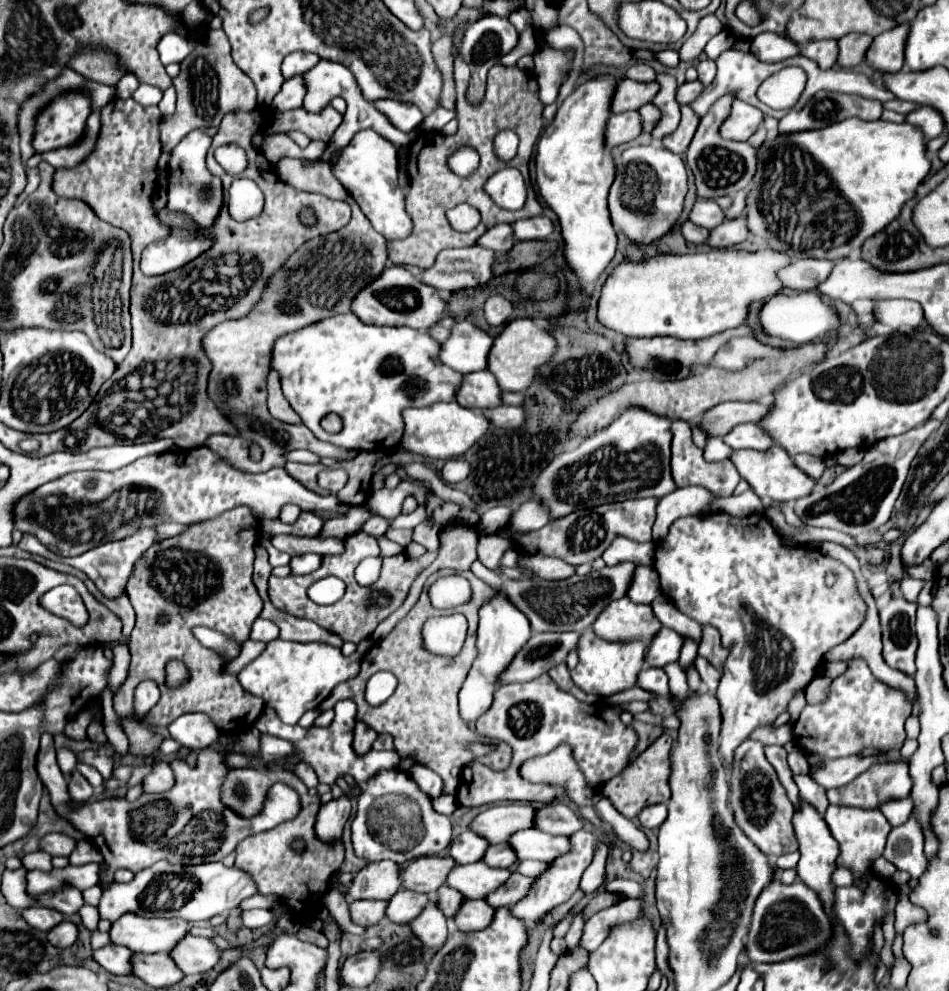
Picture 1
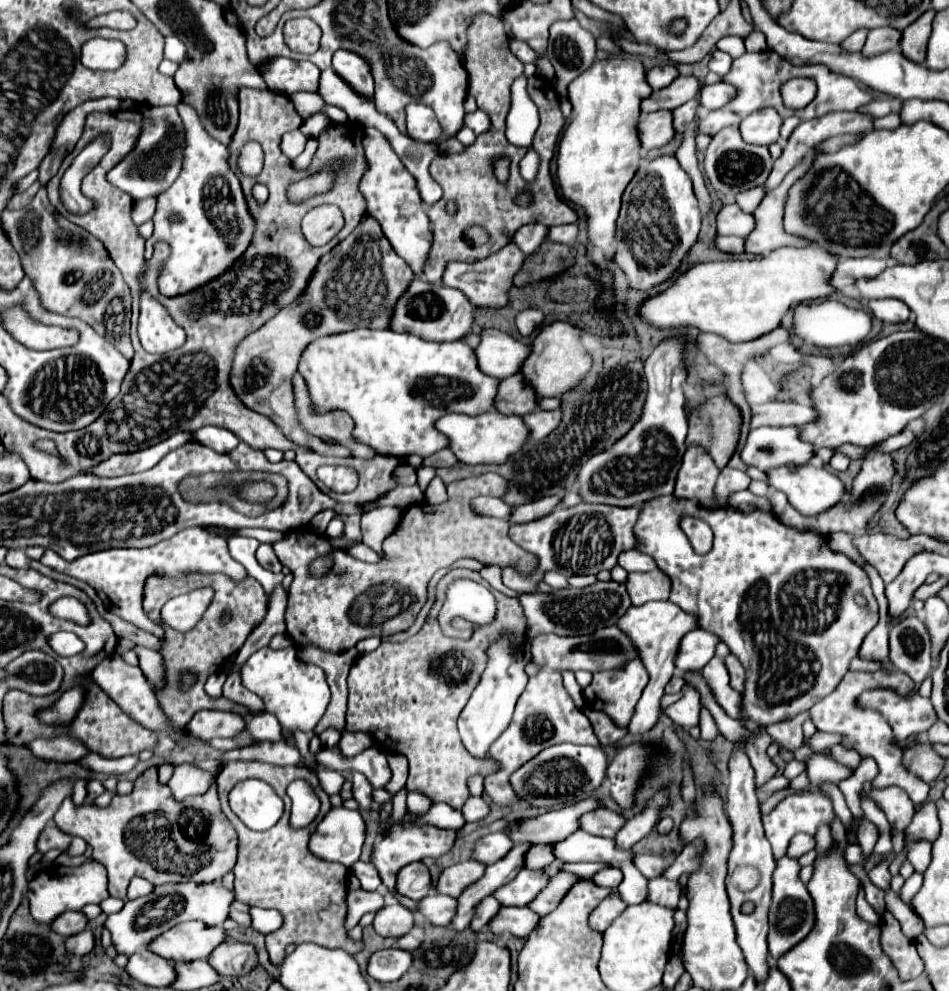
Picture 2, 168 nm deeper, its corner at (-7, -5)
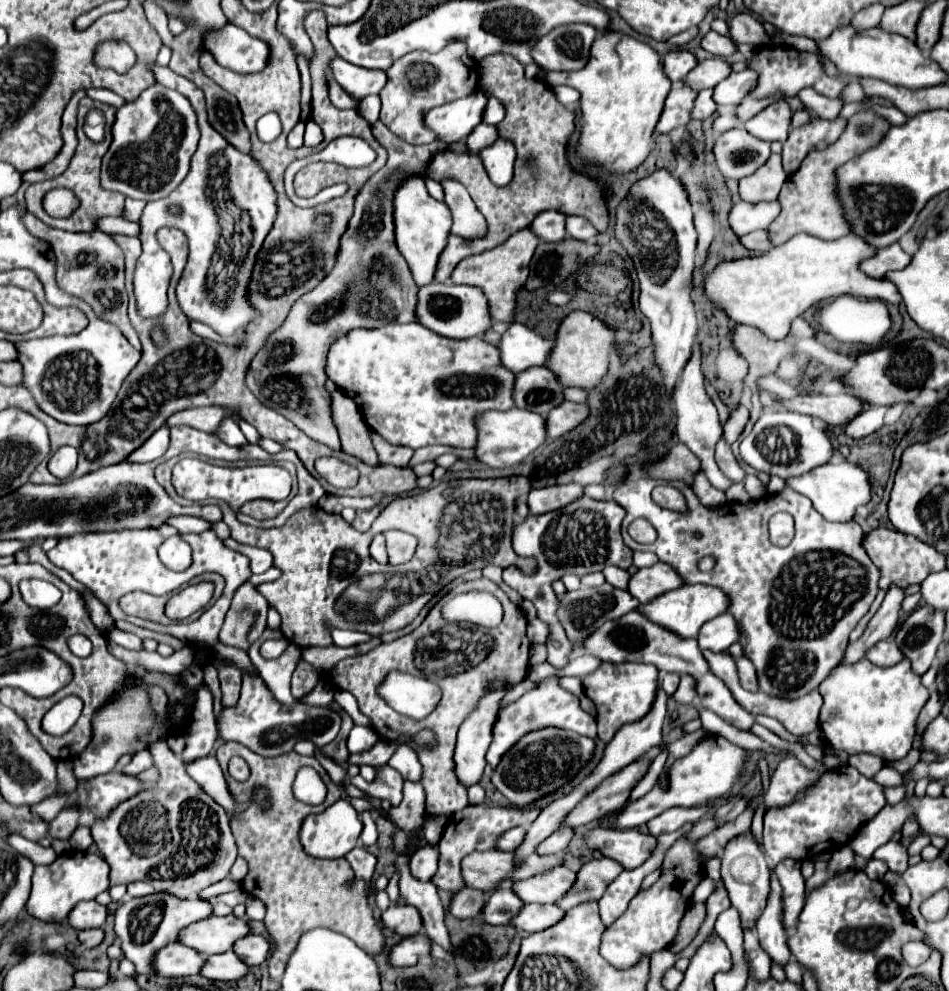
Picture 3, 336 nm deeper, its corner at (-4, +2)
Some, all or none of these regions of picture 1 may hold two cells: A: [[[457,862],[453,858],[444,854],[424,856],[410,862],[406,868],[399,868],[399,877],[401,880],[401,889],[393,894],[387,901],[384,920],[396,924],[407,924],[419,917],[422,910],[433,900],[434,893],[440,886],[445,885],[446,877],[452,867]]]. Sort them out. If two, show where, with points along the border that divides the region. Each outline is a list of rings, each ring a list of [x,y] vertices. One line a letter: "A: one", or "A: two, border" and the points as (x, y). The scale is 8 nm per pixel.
A: two, border (401, 889), (406, 888), (419, 893), (432, 894)

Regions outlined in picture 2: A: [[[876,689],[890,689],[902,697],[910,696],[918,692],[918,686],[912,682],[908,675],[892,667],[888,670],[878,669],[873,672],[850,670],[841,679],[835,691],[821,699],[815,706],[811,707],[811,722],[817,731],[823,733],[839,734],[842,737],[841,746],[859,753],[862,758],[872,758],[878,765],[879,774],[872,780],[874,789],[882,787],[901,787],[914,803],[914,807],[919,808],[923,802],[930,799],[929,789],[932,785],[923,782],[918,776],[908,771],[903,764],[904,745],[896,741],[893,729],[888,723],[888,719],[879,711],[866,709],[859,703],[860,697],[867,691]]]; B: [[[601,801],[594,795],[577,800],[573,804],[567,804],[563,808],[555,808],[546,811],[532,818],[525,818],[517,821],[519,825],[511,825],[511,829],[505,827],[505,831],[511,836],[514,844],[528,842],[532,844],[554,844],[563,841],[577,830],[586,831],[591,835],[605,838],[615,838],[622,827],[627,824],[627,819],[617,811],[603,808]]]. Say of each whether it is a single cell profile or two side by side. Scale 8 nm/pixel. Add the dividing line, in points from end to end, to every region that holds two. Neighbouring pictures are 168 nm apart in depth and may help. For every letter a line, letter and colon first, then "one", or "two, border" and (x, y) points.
A: one
B: two, border (602, 808), (590, 810), (584, 814), (579, 819), (580, 829)

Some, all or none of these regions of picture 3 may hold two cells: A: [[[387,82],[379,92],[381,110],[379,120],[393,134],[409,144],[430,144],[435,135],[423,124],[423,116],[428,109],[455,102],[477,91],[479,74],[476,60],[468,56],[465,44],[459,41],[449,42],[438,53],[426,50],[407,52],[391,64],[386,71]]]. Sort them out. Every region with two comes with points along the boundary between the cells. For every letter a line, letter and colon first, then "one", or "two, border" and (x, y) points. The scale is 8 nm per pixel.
A: one

